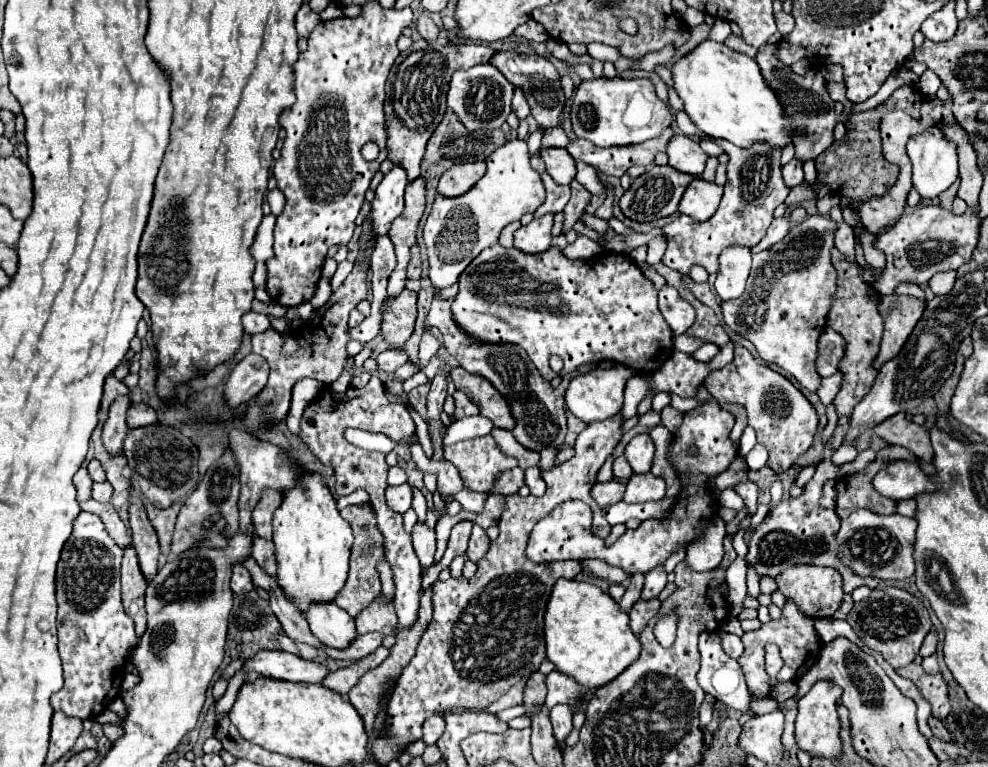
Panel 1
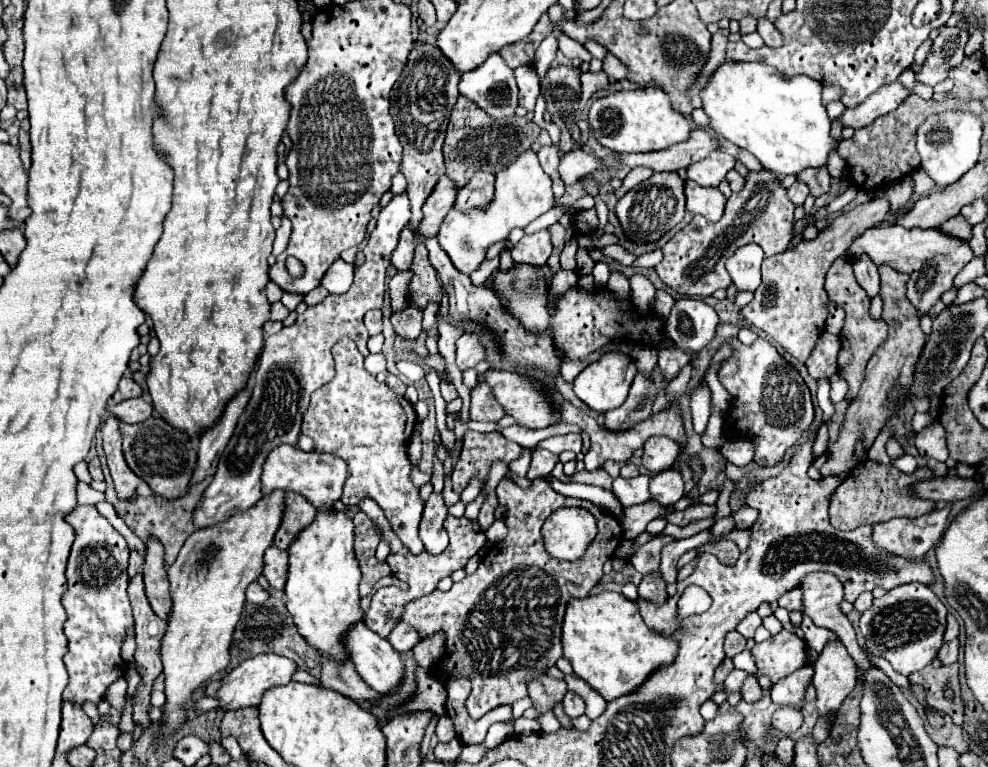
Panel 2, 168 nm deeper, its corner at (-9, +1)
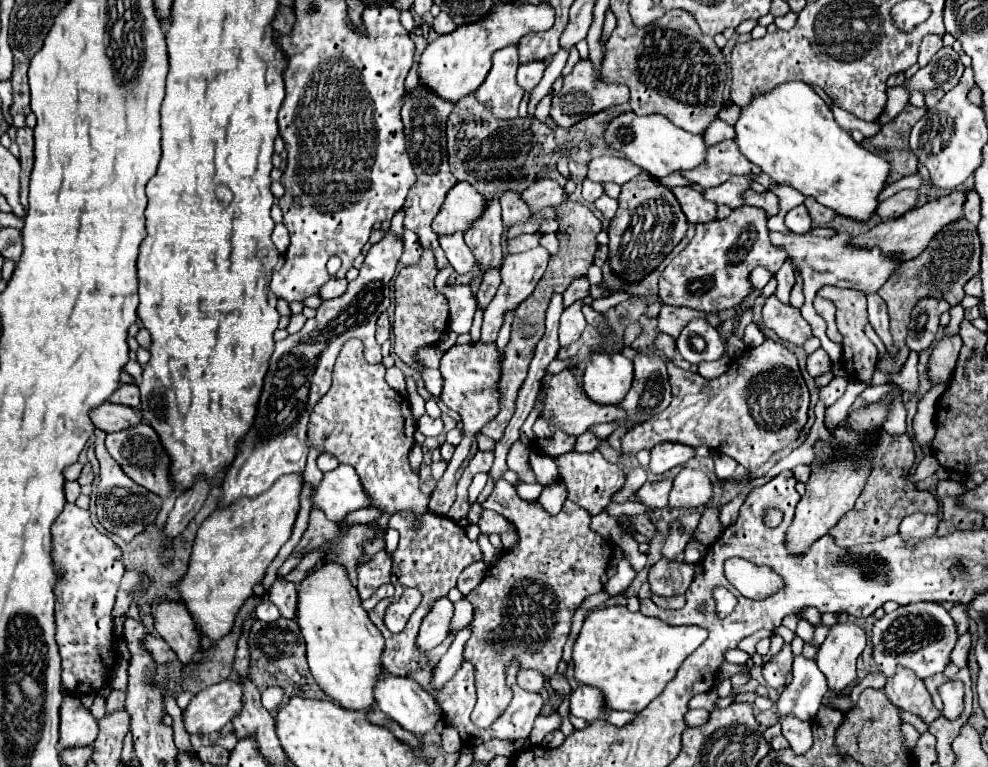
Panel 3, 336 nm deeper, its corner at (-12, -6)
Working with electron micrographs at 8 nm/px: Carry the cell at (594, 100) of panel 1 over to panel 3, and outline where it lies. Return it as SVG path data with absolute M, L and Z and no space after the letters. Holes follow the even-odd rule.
M633 112L617 116L609 128L605 130L605 142L625 154L633 164L641 166L649 176L655 180L661 180L665 176L671 176L675 172L691 170L703 164L705 160L705 140L703 136L695 136L691 132L681 130L679 126L673 126L665 116L651 114L651 116L637 116Z

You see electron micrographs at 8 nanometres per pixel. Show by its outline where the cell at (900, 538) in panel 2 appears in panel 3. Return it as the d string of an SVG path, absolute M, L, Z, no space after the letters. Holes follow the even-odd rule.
M911 514L907 516L901 526L899 534L903 538L921 538L921 536L935 536L939 518L933 514Z

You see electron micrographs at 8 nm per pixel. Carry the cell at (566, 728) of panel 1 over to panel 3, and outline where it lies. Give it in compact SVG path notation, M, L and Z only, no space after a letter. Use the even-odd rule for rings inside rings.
M579 684L577 690L571 694L571 714L583 720L603 720L605 718L605 698L601 696L601 690Z

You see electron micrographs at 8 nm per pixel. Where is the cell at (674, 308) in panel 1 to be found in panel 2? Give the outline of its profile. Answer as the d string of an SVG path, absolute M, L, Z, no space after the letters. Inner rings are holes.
M692 297L676 299L666 319L666 333L680 347L680 351L674 351L674 377L688 363L686 351L700 351L706 347L712 341L718 323L716 311L704 301Z

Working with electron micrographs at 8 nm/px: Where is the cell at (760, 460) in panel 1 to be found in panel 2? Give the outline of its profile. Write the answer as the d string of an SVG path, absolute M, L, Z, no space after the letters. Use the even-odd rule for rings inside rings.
M728 439L722 447L724 457L734 465L748 465L754 461L754 443L748 439Z

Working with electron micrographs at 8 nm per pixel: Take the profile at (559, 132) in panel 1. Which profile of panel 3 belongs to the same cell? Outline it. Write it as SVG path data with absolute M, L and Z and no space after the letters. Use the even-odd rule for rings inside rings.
M549 178L535 180L535 184L531 184L531 188L527 188L521 194L521 200L529 202L533 212L539 212L541 208L547 208L547 206L557 206L565 198L567 198L565 190L557 182L553 182Z

